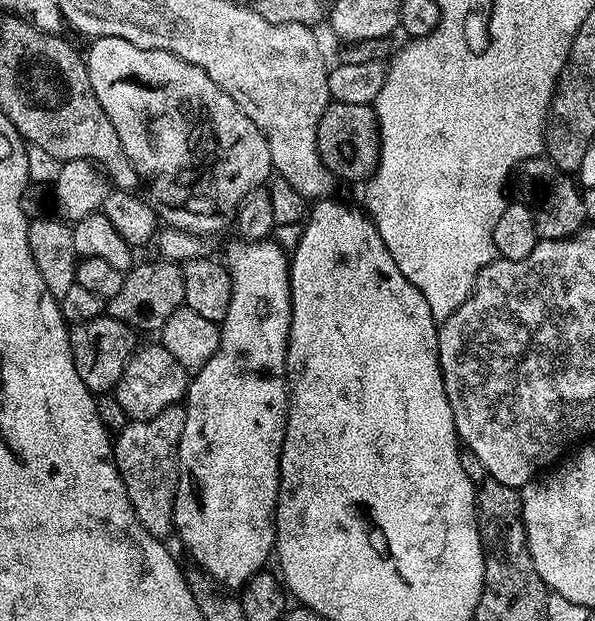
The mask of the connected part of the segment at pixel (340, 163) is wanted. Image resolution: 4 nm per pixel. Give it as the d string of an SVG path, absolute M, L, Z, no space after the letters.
M332 102L322 114L316 131L316 149L333 177L364 182L376 171L380 160L380 126L372 104L350 106Z

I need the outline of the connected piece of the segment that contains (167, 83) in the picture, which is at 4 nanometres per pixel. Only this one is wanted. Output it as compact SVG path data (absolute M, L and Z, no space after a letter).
M97 36L89 44L92 45L89 46L88 52L86 51L86 63L90 74L90 86L94 86L94 94L102 106L102 110L106 110L110 122L114 122L114 130L118 130L118 138L122 142L122 150L126 150L126 158L130 158L141 181L145 185L148 183L146 196L157 217L169 229L195 234L220 232L227 224L231 225L236 219L237 208L243 202L244 196L252 188L263 185L269 179L268 172L273 171L268 140L264 137L263 130L254 126L254 122L250 122L250 118L246 118L246 114L242 114L242 110L236 105L234 98L230 98L230 94L226 94L226 90L222 90L217 84L210 82L210 78L201 68L166 50L146 50L142 46L134 46L134 42L126 42L126 38L114 38L113 36Z

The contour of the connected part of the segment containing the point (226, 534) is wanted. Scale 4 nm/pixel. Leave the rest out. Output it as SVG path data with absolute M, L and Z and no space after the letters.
M244 242L241 248L232 256L230 271L232 273L232 297L226 310L226 318L220 324L220 341L218 350L188 381L186 403L183 405L186 414L186 426L182 426L182 438L176 455L176 497L172 507L172 526L175 535L180 535L182 543L188 547L188 552L197 560L199 567L217 585L228 590L240 590L256 572L265 567L264 564L273 555L276 546L276 495L280 485L280 451L284 445L284 431L288 421L289 395L286 391L286 369L284 359L288 353L288 331L292 321L292 295L288 281L289 257L276 244L271 242Z

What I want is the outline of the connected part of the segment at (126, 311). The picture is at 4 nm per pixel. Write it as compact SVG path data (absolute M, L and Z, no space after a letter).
M156 258L149 264L137 263L128 269L122 290L114 294L106 302L107 315L118 322L128 325L137 333L159 333L160 328L184 304L184 274L179 263L168 259Z

